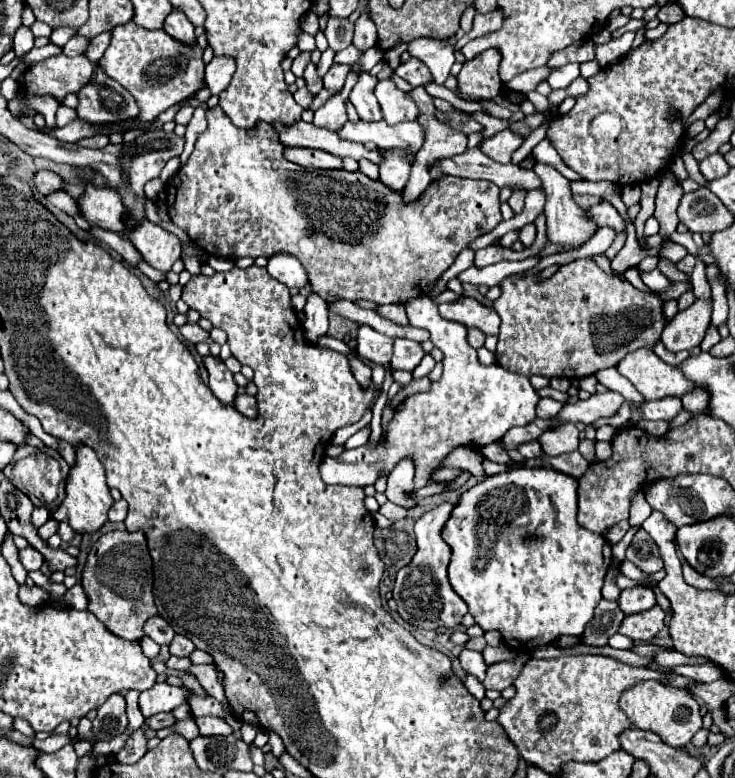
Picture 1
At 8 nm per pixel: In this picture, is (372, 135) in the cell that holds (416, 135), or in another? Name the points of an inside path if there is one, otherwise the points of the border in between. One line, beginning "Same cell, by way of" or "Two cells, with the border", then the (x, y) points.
Same cell, by way of (394, 133)

